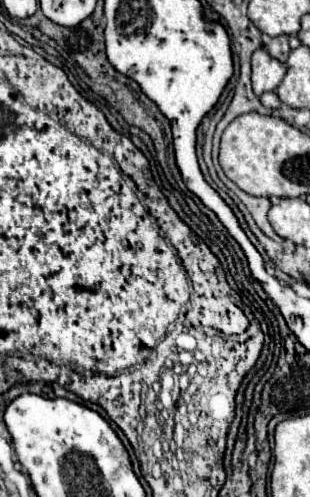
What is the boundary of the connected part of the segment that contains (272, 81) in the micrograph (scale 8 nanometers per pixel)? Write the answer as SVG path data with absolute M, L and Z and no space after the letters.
M264 48L256 50L252 56L252 88L256 96L264 92L274 92L286 74L286 66L276 62Z

